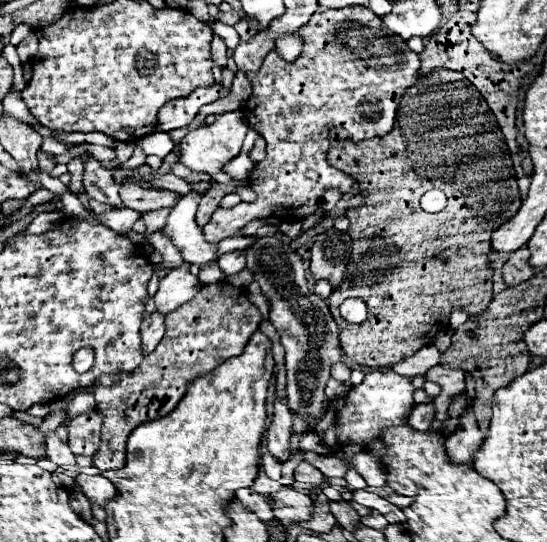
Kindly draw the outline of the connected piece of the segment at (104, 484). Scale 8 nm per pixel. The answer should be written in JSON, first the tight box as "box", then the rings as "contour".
{"box":[77,475,115,507],"contour":[[[77,475],[77,485],[85,493],[85,497],[91,501],[91,505],[103,507],[109,499],[115,497],[115,487],[103,477],[103,475]]]}

